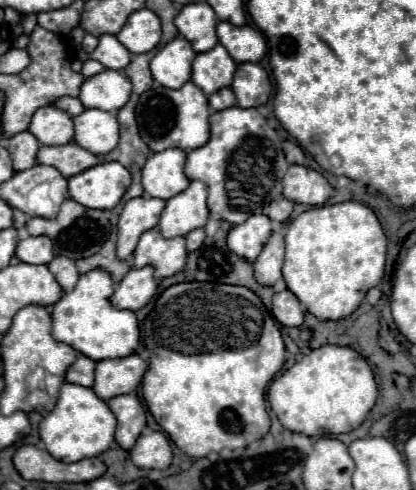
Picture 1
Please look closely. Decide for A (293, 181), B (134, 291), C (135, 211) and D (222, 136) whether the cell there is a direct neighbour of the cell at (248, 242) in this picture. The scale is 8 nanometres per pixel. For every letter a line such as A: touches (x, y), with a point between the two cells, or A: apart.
A: apart
B: apart
C: apart
D: touches (246, 219)

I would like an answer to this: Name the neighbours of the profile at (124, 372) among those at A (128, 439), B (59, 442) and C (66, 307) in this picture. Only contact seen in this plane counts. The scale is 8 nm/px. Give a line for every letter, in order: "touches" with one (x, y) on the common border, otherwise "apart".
A: touches (120, 395)
B: touches (97, 395)
C: touches (115, 357)

